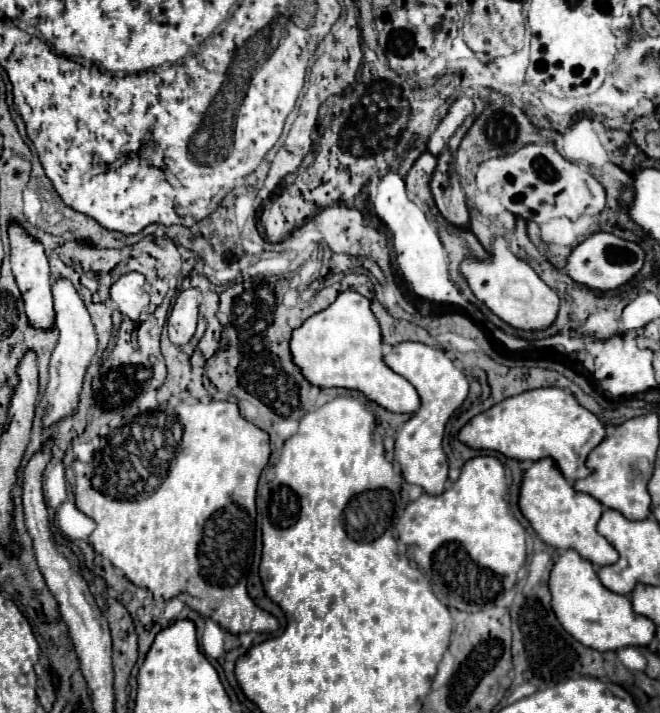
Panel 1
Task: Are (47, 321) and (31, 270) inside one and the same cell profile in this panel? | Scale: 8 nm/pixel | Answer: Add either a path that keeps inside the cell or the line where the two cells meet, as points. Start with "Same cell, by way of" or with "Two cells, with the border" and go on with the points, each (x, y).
Same cell, by way of (36, 295)

